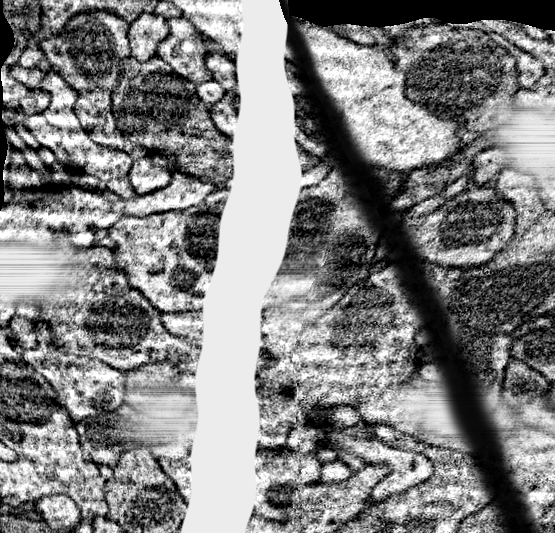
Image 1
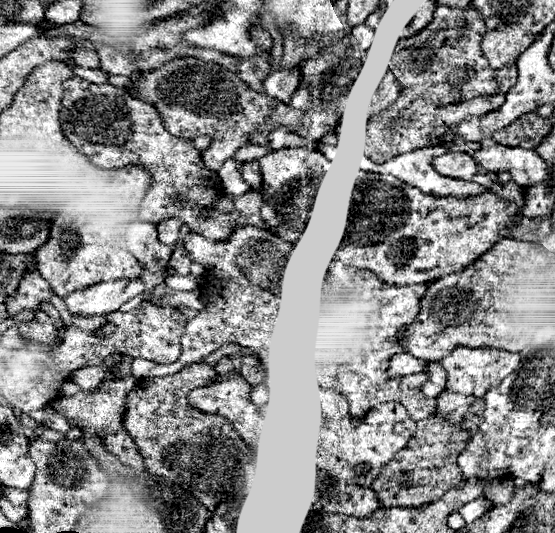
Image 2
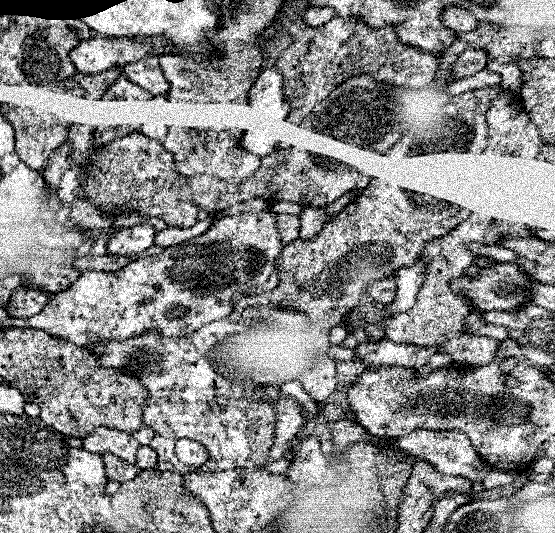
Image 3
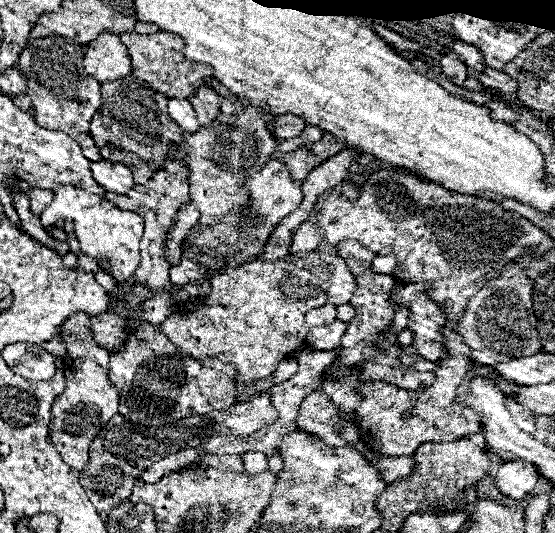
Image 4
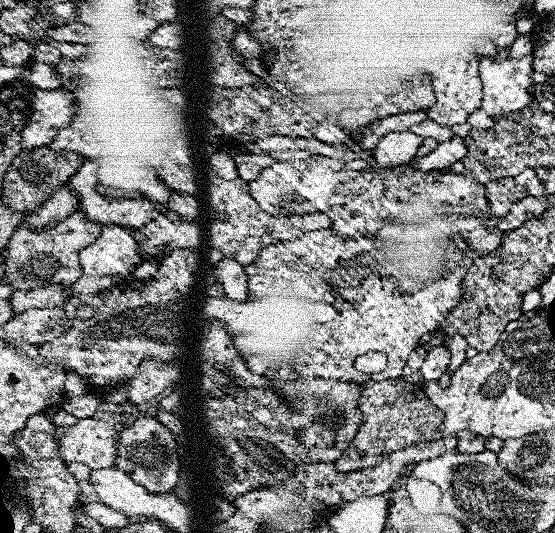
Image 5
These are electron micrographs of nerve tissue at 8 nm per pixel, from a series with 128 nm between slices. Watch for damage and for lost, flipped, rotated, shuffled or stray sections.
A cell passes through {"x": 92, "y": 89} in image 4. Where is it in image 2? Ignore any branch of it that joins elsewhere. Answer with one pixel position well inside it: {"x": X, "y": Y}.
{"x": 518, "y": 3}

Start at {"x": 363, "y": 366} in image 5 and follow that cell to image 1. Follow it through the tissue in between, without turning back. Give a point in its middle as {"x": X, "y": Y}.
{"x": 188, "y": 382}

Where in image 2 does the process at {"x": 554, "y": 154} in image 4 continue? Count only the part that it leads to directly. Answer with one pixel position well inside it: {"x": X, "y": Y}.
{"x": 87, "y": 245}

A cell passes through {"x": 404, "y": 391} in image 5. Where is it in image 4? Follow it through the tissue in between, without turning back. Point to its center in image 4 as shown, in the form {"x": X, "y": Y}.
{"x": 131, "y": 525}

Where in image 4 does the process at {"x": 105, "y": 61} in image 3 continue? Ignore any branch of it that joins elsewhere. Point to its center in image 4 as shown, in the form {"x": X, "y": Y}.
{"x": 105, "y": 58}

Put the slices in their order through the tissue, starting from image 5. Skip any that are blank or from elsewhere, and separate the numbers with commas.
5, 3, 2, 1, 4

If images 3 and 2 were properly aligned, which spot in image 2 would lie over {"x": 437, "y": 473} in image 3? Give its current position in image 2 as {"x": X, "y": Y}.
{"x": 104, "y": 404}

